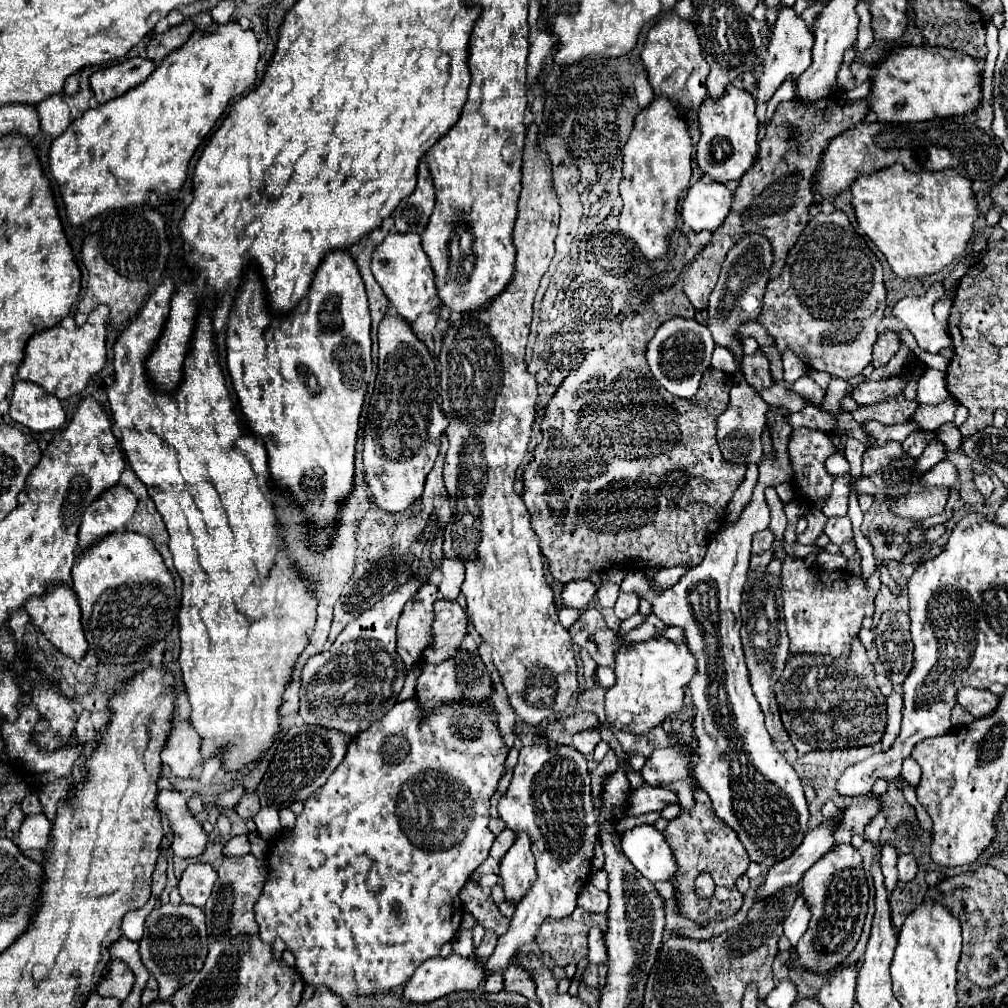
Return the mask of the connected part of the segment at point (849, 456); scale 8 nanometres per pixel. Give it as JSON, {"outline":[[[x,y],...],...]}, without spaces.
{"outline":[[[848,437],[844,455],[850,464],[850,475],[855,479],[863,477],[862,474],[862,456],[866,447],[857,439]]]}

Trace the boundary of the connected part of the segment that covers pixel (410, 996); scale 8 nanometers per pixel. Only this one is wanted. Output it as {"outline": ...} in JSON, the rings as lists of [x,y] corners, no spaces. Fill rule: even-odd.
{"outline":[[[452,952],[446,958],[444,956],[430,958],[422,966],[418,966],[418,970],[412,974],[410,982],[406,982],[402,998],[410,1000],[410,1002],[432,1002],[450,992],[476,990],[484,978],[486,978],[486,966],[480,964],[476,956],[460,956],[460,954]]]}

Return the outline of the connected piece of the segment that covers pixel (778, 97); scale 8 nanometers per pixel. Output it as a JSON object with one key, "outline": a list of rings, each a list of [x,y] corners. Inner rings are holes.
{"outline":[[[788,80],[782,88],[778,88],[778,90],[776,90],[774,98],[768,102],[766,116],[764,116],[762,124],[768,124],[768,120],[772,118],[772,114],[774,114],[774,110],[776,110],[776,106],[778,106],[780,102],[784,102],[784,100],[792,100],[792,98],[794,98],[794,90],[796,90],[796,82],[790,82],[790,80]]]}

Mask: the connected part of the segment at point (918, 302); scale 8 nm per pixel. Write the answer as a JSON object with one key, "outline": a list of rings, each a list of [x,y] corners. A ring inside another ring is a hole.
{"outline":[[[934,284],[922,298],[902,298],[892,310],[894,316],[914,334],[918,346],[932,354],[938,354],[942,348],[952,346],[946,326],[938,324],[938,320],[932,314],[932,306],[938,298],[942,298],[942,294],[942,284]]]}

